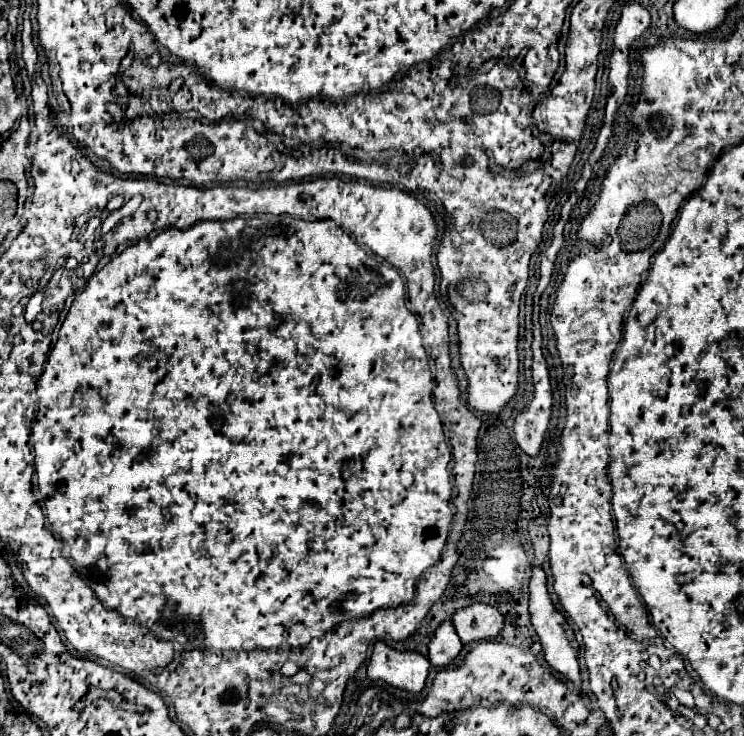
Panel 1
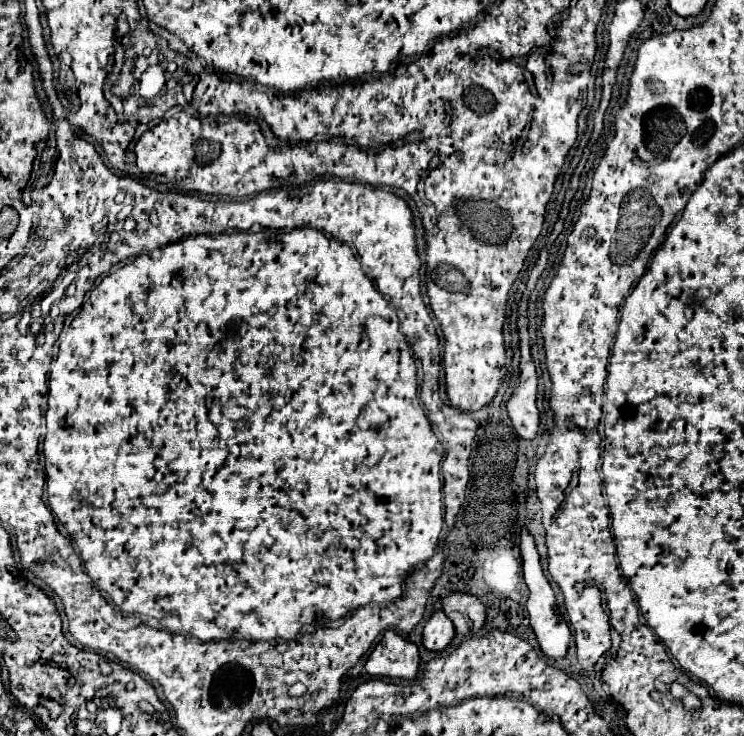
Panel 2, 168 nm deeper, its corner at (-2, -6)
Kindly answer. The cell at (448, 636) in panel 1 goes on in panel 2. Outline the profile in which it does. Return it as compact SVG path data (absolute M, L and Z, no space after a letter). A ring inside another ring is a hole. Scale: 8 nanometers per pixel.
M435 611L423 627L423 645L429 651L443 651L455 635L455 627L443 611Z

